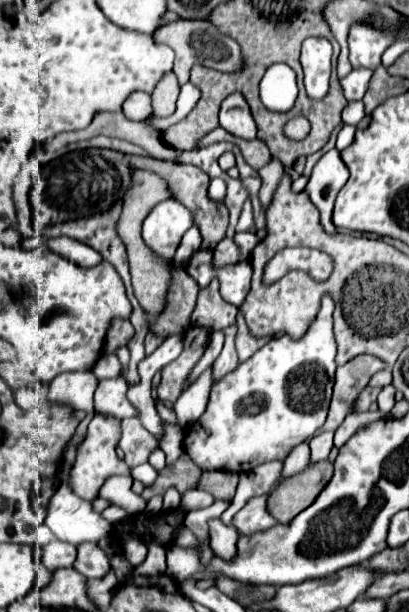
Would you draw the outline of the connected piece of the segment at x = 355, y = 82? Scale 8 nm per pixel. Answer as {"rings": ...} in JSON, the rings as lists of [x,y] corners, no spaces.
{"rings":[[[356,68],[352,70],[346,78],[340,80],[342,88],[344,88],[344,96],[346,100],[362,100],[366,90],[368,90],[368,82],[372,78],[372,70],[366,70],[366,68]]]}

